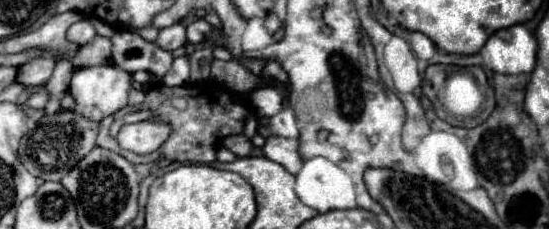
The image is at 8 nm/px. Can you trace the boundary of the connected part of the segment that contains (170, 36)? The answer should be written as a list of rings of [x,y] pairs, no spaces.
[[[176,23],[172,27],[166,27],[166,29],[160,29],[160,35],[156,39],[156,45],[162,47],[162,49],[168,49],[168,51],[174,51],[178,47],[184,47],[186,45],[186,27]]]

